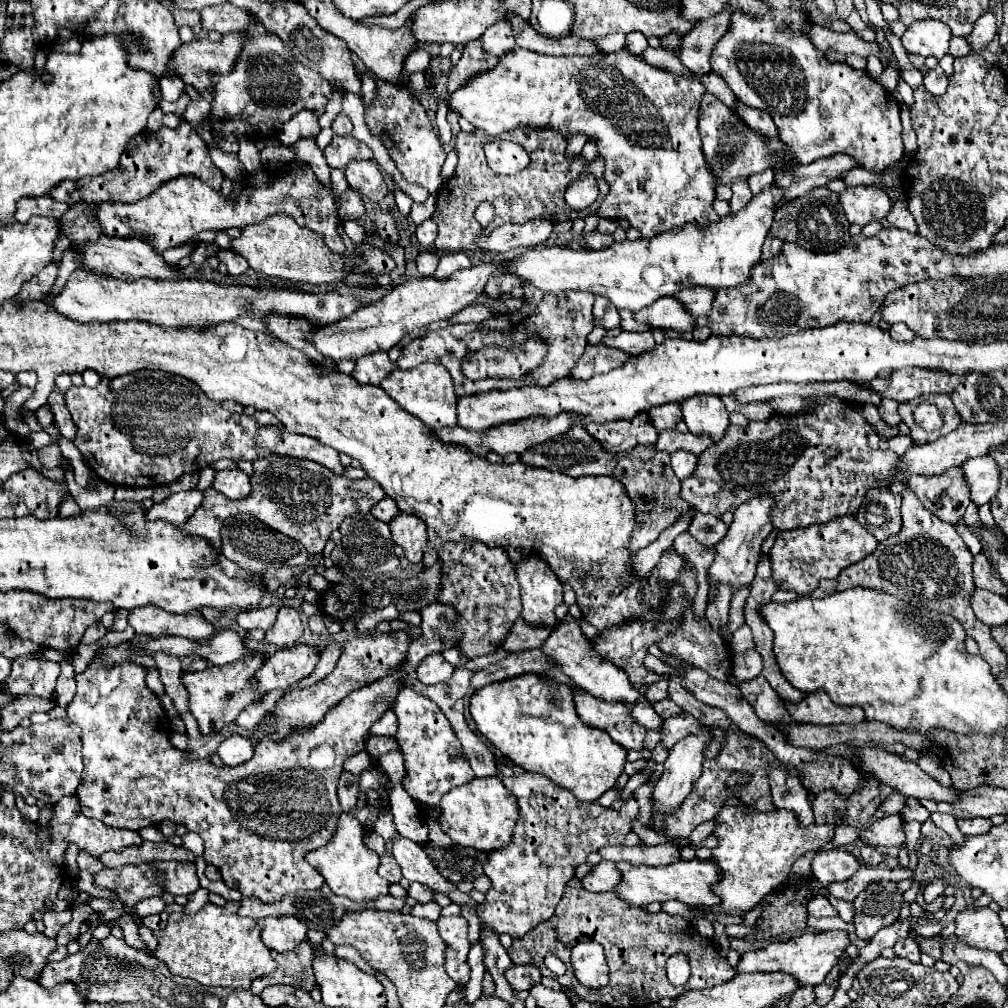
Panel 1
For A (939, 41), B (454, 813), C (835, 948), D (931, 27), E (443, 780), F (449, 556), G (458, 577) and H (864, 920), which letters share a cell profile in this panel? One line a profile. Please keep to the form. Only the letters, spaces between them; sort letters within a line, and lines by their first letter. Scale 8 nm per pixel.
A D
B
C
E
F G
H

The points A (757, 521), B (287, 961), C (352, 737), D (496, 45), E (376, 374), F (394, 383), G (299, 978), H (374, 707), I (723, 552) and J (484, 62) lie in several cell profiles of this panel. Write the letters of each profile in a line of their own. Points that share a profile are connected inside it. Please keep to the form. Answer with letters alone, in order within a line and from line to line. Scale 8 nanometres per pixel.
A I
B G
C H
D
E
F
J

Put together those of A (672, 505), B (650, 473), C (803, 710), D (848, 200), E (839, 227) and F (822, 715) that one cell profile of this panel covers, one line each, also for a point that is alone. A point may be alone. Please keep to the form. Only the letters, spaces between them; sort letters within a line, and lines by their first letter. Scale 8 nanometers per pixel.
A B
C F
D
E

